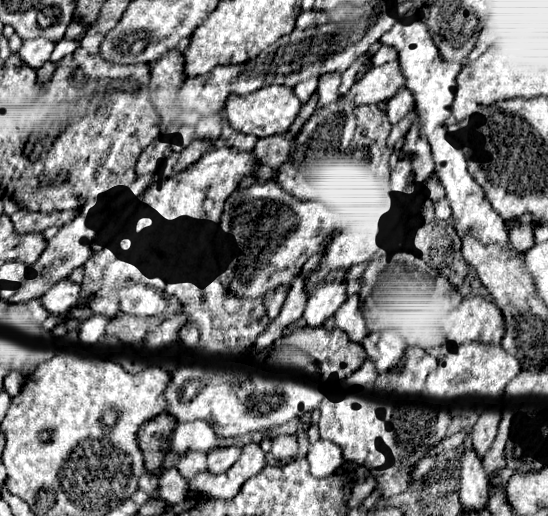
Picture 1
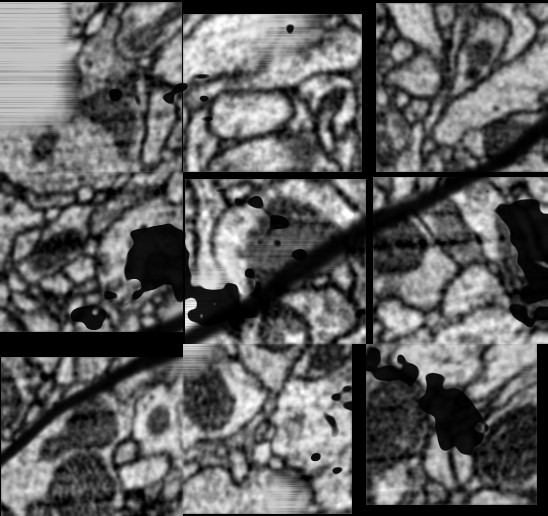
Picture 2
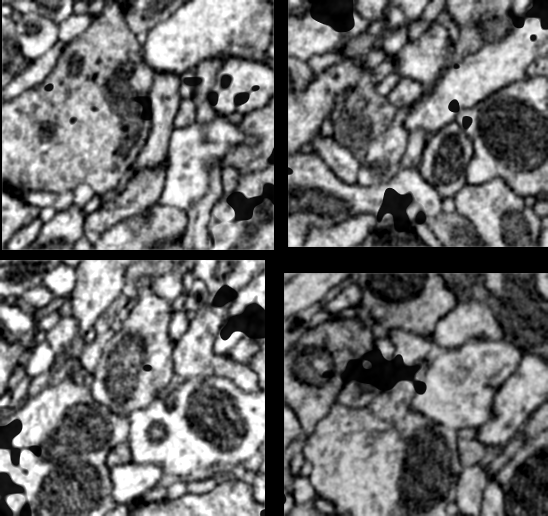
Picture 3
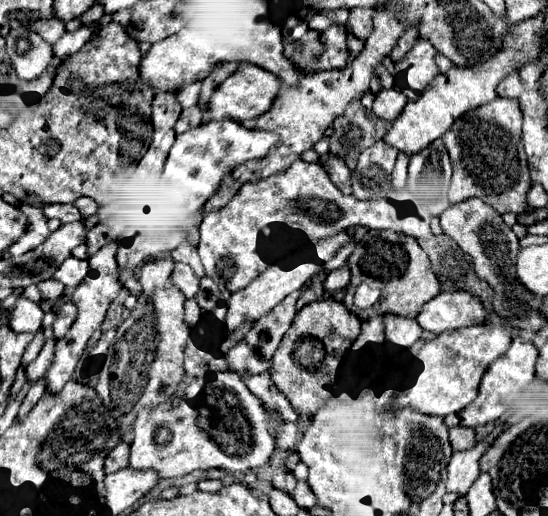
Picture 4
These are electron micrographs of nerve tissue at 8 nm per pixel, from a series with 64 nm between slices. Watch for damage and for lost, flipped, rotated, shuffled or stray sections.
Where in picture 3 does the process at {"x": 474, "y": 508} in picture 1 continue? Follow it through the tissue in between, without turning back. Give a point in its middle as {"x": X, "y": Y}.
{"x": 471, "y": 483}

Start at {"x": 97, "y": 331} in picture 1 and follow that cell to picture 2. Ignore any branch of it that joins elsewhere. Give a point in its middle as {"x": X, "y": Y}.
{"x": 112, "y": 310}

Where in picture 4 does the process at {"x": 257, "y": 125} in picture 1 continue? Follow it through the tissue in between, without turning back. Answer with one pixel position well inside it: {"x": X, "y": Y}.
{"x": 246, "y": 95}

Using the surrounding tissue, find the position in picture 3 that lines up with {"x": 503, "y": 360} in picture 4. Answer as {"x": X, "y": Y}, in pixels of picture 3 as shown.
{"x": 511, "y": 380}

